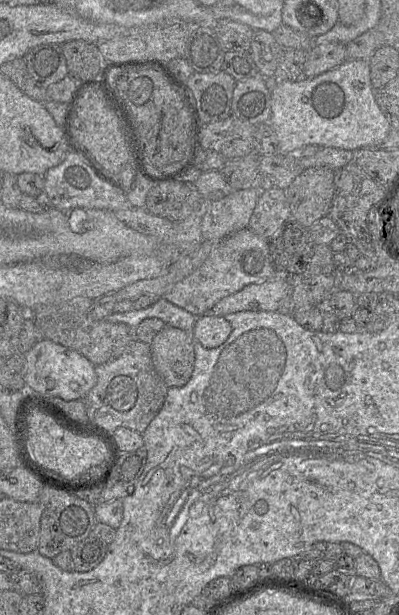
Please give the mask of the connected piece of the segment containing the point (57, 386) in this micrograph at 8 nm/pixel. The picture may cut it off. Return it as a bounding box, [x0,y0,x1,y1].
[24,338,97,400]

